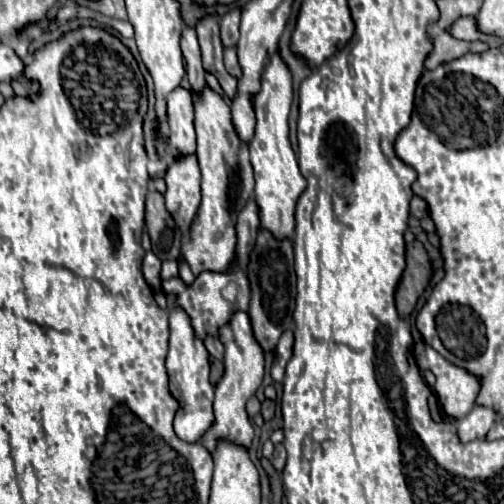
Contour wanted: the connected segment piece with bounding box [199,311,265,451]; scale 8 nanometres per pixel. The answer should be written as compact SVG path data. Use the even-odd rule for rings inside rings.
M245 311L233 313L233 317L219 329L219 341L225 347L225 361L223 361L225 373L219 379L219 383L215 385L215 403L213 403L215 423L205 433L205 437L199 441L209 451L215 451L215 443L219 443L219 439L231 439L233 443L243 443L243 447L251 445L253 427L251 427L251 421L247 417L245 403L257 391L257 387L261 385L263 363L265 363L263 349L259 347L255 335L253 335L251 319Z

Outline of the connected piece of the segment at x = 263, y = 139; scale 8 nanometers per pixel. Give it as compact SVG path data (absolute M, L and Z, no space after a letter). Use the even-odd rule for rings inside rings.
M273 55L269 65L261 75L261 91L255 99L255 113L257 113L257 129L255 137L249 143L251 165L255 173L255 201L261 213L261 225L269 229L277 239L293 239L295 231L295 205L299 195L305 191L307 181L303 179L297 157L289 143L289 107L291 107L293 87L291 87L291 73L281 61L279 55Z

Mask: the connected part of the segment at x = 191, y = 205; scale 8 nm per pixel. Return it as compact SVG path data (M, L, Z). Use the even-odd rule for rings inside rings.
M187 155L169 165L165 205L183 235L189 235L191 223L201 203L201 173L195 155Z

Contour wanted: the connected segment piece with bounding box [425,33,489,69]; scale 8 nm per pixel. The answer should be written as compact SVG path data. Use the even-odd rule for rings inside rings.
M441 33L441 35L433 37L433 45L435 45L435 49L429 55L429 59L425 61L427 69L435 69L439 63L447 63L465 53L483 53L489 49L489 45L483 41L473 41L473 43L459 41L451 33Z

